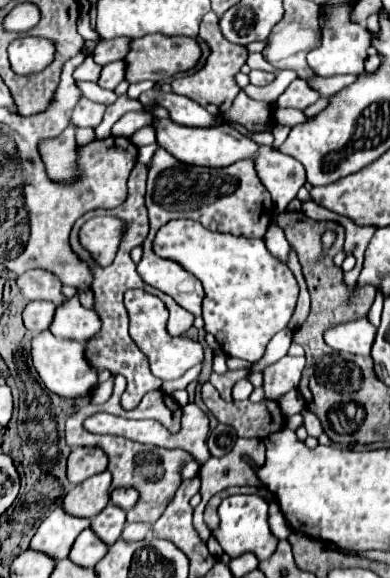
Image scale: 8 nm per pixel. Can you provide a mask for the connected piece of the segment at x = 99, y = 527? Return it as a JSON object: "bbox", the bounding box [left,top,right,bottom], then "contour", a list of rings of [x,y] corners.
{"bbox":[91,503,125,545],"contour":[[[109,503],[99,515],[91,519],[91,529],[95,529],[95,535],[105,545],[113,545],[121,535],[123,523],[125,523],[125,511]]]}

